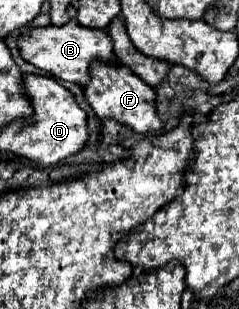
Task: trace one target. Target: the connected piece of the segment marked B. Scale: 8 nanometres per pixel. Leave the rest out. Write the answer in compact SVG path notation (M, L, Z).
M67 22L63 26L45 26L45 28L29 28L21 34L17 40L21 56L37 66L39 70L67 82L75 82L79 86L85 86L89 82L89 66L93 60L111 64L115 60L113 54L113 42L105 30L85 28L77 22Z

